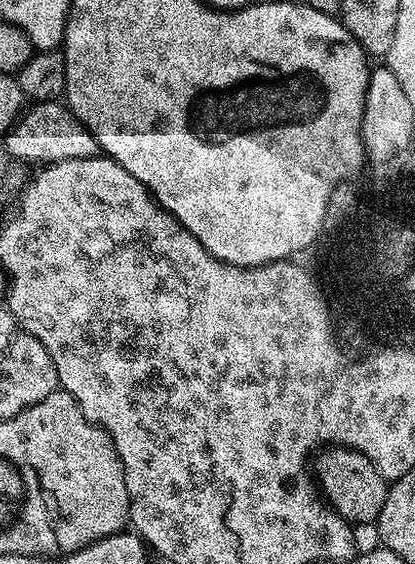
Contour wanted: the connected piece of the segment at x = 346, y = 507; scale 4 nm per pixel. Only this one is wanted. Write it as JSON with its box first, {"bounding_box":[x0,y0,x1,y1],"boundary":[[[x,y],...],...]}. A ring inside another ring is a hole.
{"bounding_box":[312,446,388,526],"boundary":[[[330,446],[319,451],[317,456],[312,468],[316,473],[316,480],[326,503],[352,526],[373,525],[384,506],[388,487],[387,480],[378,473],[376,466],[372,466],[372,462],[368,462],[368,458],[364,458],[364,454],[360,454],[355,448]],[[316,471],[318,471],[318,476]]]}

